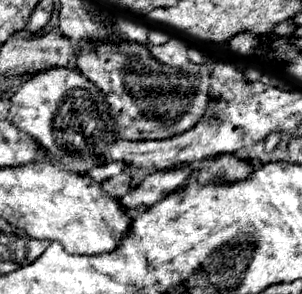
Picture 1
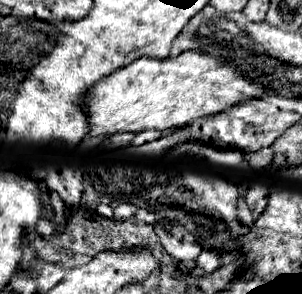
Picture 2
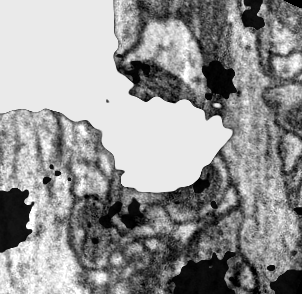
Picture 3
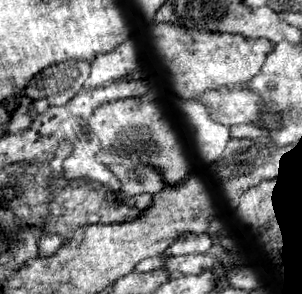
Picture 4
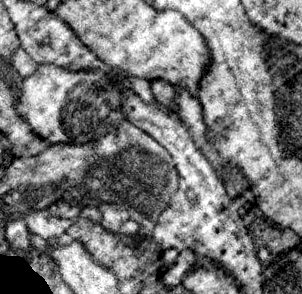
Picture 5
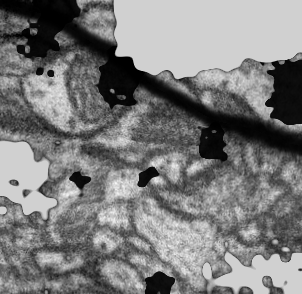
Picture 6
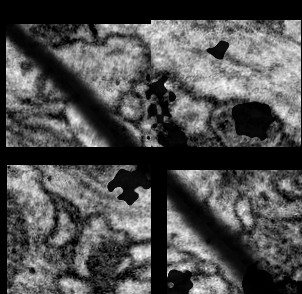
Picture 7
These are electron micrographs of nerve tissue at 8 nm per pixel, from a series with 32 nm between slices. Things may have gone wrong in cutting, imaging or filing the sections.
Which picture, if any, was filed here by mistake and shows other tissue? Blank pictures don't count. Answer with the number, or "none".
none

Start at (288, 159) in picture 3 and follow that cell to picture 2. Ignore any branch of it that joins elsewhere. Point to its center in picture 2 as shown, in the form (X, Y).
(177, 243)

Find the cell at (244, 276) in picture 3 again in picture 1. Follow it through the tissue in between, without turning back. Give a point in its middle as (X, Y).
(245, 45)

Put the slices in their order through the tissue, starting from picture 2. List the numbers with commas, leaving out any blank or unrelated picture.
2, 5, 1, 6, 4, 7, 3

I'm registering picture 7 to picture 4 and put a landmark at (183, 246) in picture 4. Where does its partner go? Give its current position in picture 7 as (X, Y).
(171, 255)

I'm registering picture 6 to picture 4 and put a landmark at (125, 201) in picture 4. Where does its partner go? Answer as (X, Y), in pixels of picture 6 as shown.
(179, 186)

